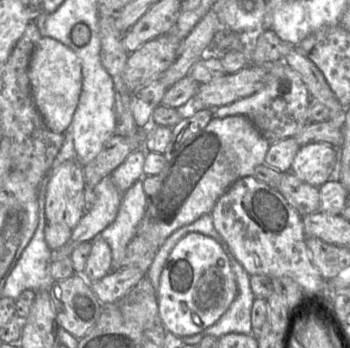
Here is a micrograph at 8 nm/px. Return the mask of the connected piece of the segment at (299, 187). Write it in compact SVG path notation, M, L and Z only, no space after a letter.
M291 171L283 173L278 191L302 217L320 209L319 188L300 180Z

